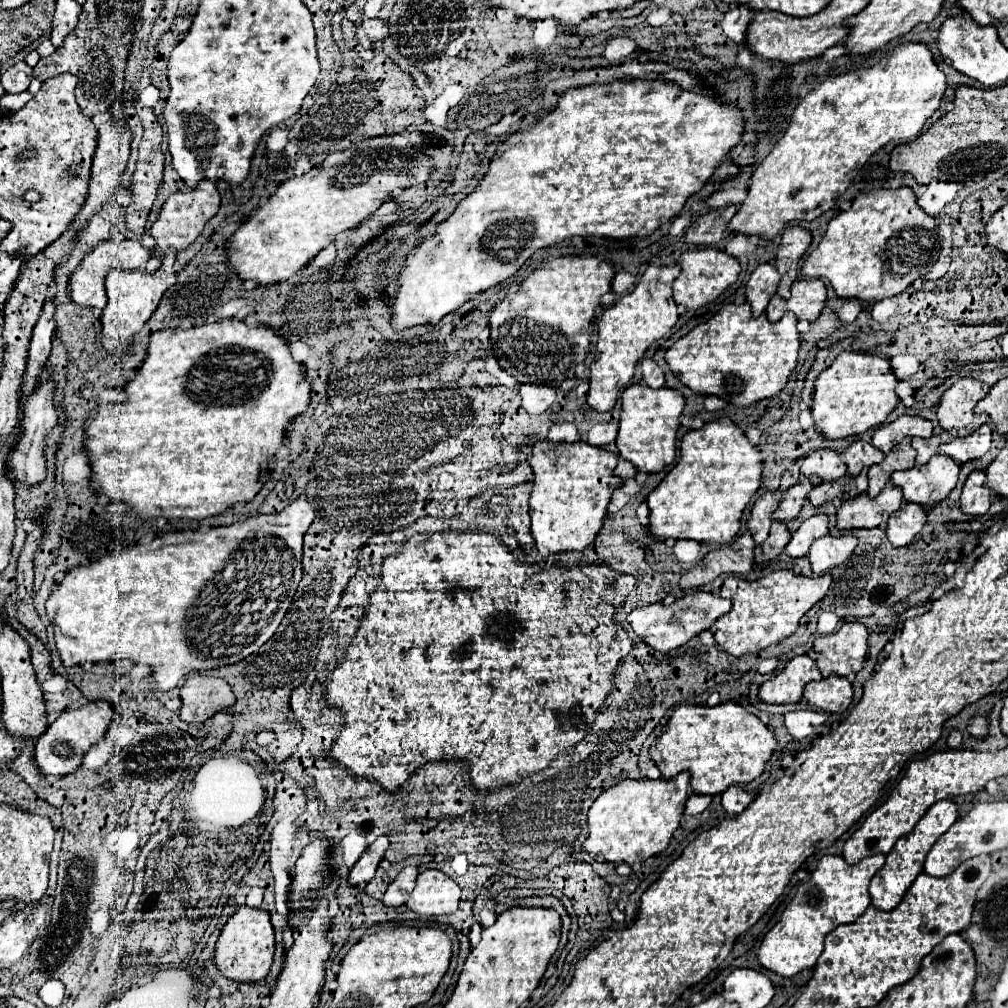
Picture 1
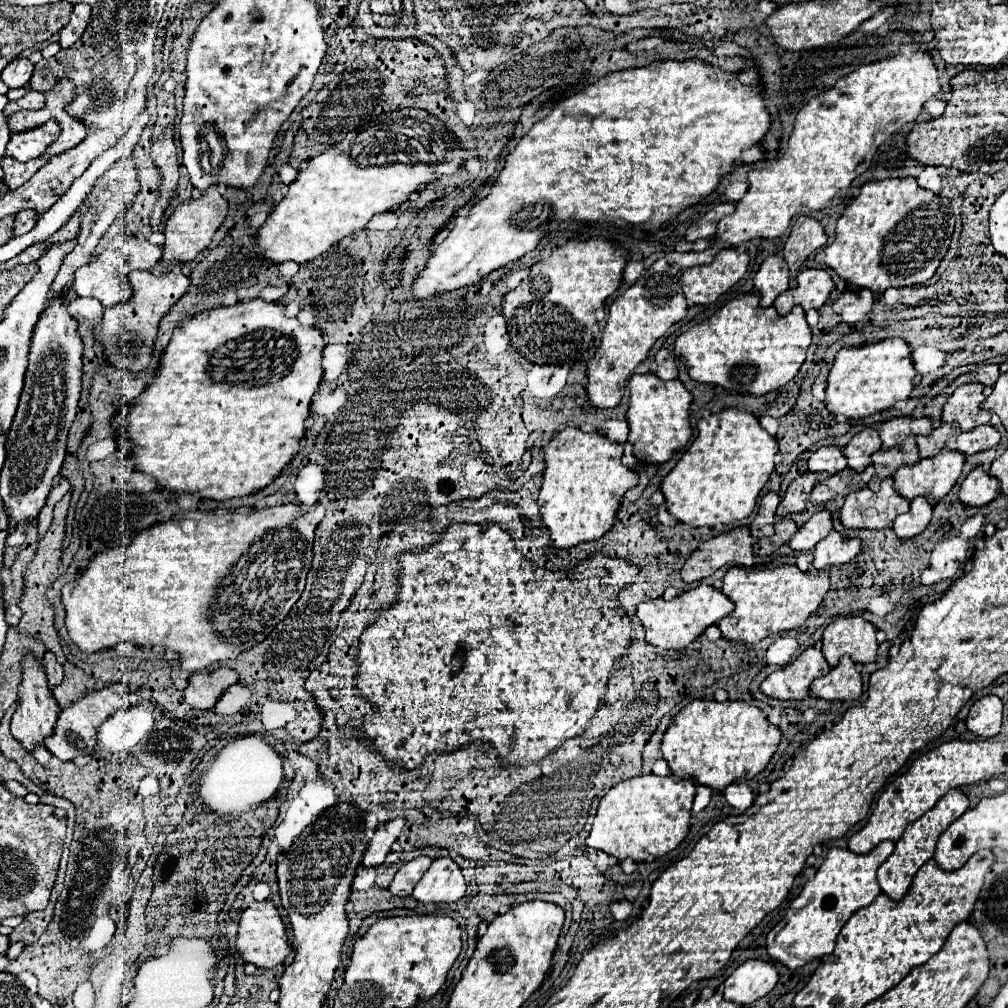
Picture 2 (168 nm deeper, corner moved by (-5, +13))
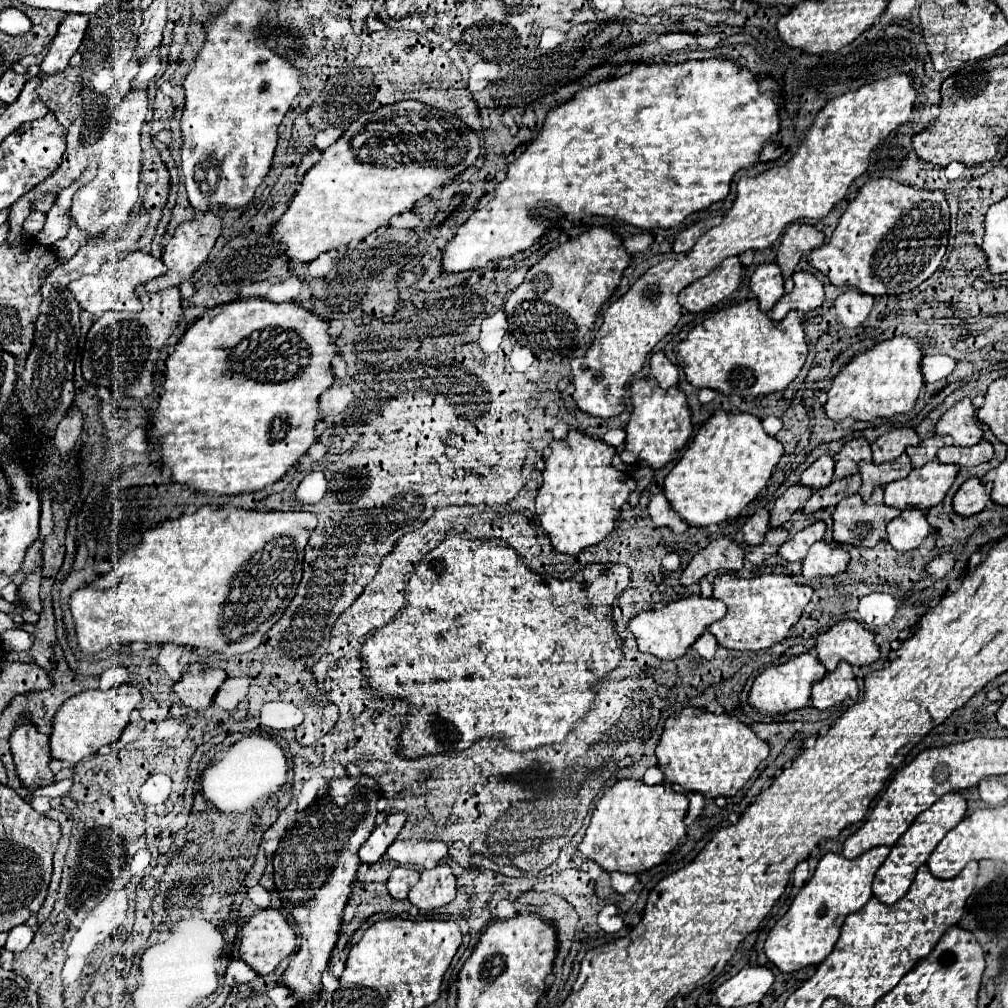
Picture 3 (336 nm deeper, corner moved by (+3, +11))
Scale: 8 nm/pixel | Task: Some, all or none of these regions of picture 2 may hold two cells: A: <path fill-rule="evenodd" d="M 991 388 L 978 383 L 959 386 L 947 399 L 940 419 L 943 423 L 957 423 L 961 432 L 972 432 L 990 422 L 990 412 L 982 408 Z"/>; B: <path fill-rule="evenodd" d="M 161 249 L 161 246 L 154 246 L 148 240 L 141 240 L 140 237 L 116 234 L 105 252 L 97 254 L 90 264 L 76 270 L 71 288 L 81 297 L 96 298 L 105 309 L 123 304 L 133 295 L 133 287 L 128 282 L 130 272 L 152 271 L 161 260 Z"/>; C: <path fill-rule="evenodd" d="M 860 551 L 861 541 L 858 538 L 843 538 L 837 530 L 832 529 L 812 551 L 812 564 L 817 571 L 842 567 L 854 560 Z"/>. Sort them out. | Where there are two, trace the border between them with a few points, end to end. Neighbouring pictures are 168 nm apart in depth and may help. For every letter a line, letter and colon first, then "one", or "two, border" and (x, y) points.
A: one
B: one
C: one

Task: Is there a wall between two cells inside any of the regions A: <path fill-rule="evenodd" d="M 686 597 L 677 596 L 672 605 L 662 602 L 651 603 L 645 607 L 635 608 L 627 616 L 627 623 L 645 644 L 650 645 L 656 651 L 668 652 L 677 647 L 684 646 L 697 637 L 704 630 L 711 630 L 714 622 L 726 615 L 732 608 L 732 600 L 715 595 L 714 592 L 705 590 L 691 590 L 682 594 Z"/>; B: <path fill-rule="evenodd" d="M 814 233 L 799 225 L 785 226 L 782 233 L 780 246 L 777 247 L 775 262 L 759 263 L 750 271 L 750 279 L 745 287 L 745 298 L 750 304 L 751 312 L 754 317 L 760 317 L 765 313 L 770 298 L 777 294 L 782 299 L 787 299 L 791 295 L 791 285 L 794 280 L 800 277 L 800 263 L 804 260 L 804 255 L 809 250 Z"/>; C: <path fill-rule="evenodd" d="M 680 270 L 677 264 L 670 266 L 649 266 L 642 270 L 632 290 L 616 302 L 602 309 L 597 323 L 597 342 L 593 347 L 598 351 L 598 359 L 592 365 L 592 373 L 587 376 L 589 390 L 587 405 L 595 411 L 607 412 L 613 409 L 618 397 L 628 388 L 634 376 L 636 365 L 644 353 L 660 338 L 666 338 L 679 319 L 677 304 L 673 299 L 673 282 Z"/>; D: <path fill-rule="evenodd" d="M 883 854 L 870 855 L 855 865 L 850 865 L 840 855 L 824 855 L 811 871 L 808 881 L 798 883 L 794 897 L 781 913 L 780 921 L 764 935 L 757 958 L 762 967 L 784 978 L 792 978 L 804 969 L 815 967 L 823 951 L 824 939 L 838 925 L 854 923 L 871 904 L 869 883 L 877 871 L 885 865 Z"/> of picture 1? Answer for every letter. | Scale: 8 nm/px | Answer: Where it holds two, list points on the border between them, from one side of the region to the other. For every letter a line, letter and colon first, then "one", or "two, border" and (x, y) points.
A: one
B: two, border (774, 263), (779, 277), (776, 287), (777, 293)
C: one
D: one

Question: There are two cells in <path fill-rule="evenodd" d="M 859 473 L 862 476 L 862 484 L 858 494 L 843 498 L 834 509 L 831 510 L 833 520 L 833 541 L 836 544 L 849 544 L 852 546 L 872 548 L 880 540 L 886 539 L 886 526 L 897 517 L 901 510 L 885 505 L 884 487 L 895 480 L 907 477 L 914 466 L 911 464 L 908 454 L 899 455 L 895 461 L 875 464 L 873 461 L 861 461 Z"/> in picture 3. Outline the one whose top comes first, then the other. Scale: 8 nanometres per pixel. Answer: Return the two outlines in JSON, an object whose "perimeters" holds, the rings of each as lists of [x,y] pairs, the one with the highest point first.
{"perimeters":[[[[906,453],[899,455],[895,461],[882,462],[882,464],[861,461],[858,466],[862,476],[862,484],[858,494],[862,496],[864,501],[868,501],[876,486],[885,487],[886,484],[905,478],[914,467]]],[[[876,486],[868,501],[862,496],[854,494],[843,498],[834,509],[831,510],[833,520],[833,541],[836,544],[849,544],[852,546],[872,548],[880,540],[886,539],[886,526],[897,517],[901,510],[885,505],[884,487]]]]}

